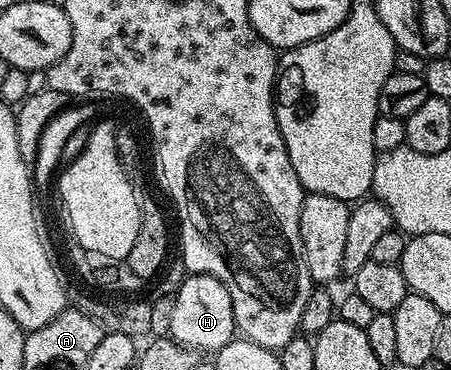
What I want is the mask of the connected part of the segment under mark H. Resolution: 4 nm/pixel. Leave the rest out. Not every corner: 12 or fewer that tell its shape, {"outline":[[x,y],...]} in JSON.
{"outline":[[186,276],[170,338],[214,353],[236,338],[229,289]]}

